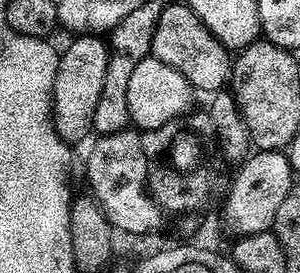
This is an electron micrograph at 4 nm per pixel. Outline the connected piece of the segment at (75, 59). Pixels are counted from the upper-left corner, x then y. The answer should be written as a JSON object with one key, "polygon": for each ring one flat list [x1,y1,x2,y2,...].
{"polygon":[[80,34,72,37,67,47,62,47,59,67,51,97,51,115,55,119,55,131,68,144,76,144,93,130,93,112,97,112,97,100,103,95,107,75,109,46,102,37]]}

